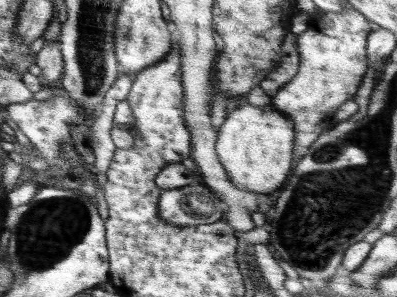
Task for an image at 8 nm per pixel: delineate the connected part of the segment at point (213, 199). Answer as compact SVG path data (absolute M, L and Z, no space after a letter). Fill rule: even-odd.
M200 182L161 191L158 209L161 220L190 226L221 221L225 213L219 195Z

